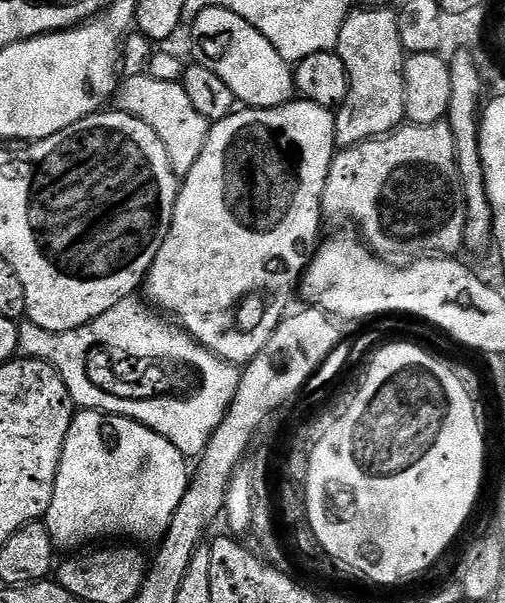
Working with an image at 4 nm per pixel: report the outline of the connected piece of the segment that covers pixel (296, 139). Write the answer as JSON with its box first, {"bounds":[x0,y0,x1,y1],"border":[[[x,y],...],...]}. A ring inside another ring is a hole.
{"bounds":[143,97,338,365],"border":[[[300,97],[278,107],[237,109],[232,115],[216,120],[210,126],[209,136],[203,145],[203,153],[199,153],[199,161],[195,161],[195,165],[191,165],[191,169],[183,177],[177,193],[177,204],[173,207],[173,220],[169,226],[169,232],[155,261],[149,266],[149,274],[145,277],[143,292],[145,291],[146,296],[144,295],[144,298],[154,308],[160,309],[166,316],[176,320],[194,342],[200,343],[211,353],[226,359],[229,363],[244,365],[251,362],[259,353],[259,349],[263,349],[263,345],[271,341],[271,333],[275,333],[275,329],[290,310],[289,298],[292,297],[293,291],[295,295],[298,290],[299,280],[319,243],[317,234],[321,231],[321,219],[323,220],[321,195],[325,192],[327,173],[333,164],[333,156],[338,150],[336,128],[337,116],[330,108],[315,105],[311,100]]]}

